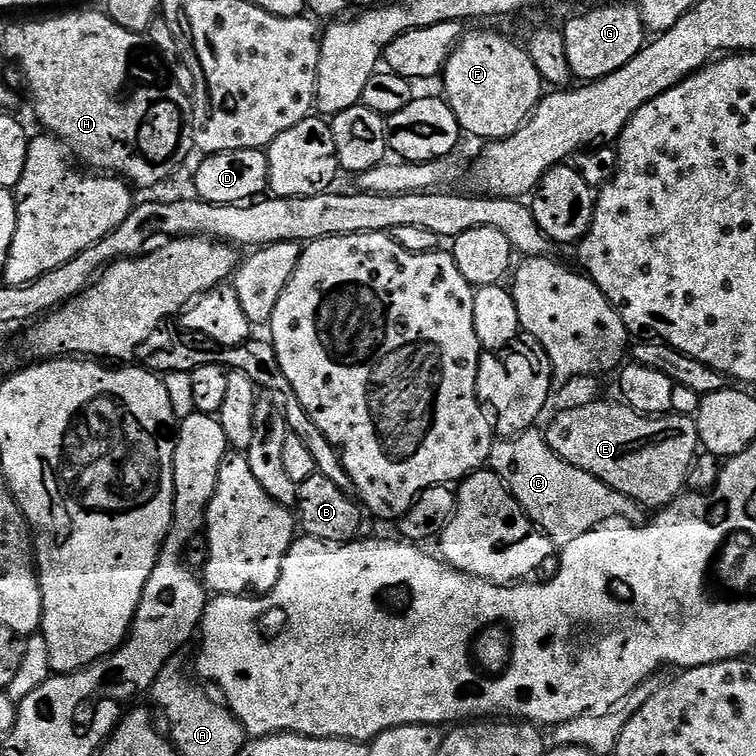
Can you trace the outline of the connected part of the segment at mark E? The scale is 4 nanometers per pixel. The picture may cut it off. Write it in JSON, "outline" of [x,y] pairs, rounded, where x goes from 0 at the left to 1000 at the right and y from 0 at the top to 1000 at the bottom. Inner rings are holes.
{"outline":[[[788,529],[784,534],[767,534],[763,540],[751,540],[741,545],[722,566],[725,589],[754,616],[775,622],[802,643],[820,651],[828,659],[845,667],[848,673],[872,675],[888,667],[906,649],[910,620],[923,602],[927,591],[921,557],[914,550],[880,548],[876,550],[848,550],[824,532],[808,534],[804,529]]]}

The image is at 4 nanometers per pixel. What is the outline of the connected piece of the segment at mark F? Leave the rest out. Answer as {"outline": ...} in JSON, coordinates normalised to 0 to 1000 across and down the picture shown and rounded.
{"outline":[[[619,42],[608,49],[603,65],[587,83],[585,107],[593,139],[601,146],[610,171],[624,180],[631,180],[635,188],[667,185],[692,167],[709,146],[717,126],[717,107],[712,93],[706,93],[706,82],[701,82],[697,67],[688,63],[677,53],[660,48],[656,42]]]}

